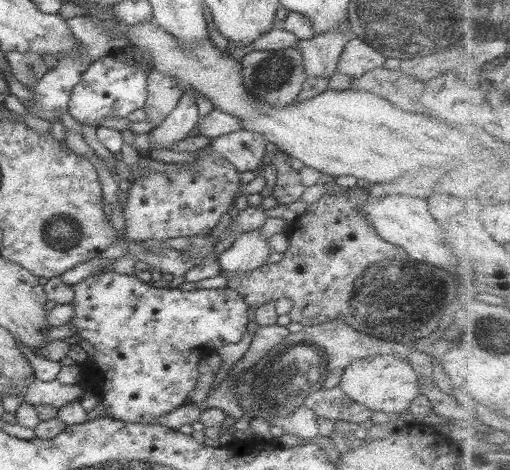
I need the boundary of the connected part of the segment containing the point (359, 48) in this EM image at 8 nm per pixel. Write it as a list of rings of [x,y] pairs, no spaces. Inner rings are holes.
[[[353,37],[346,43],[336,71],[354,79],[369,70],[383,67],[385,61],[385,57],[374,47],[367,45],[362,39]]]

